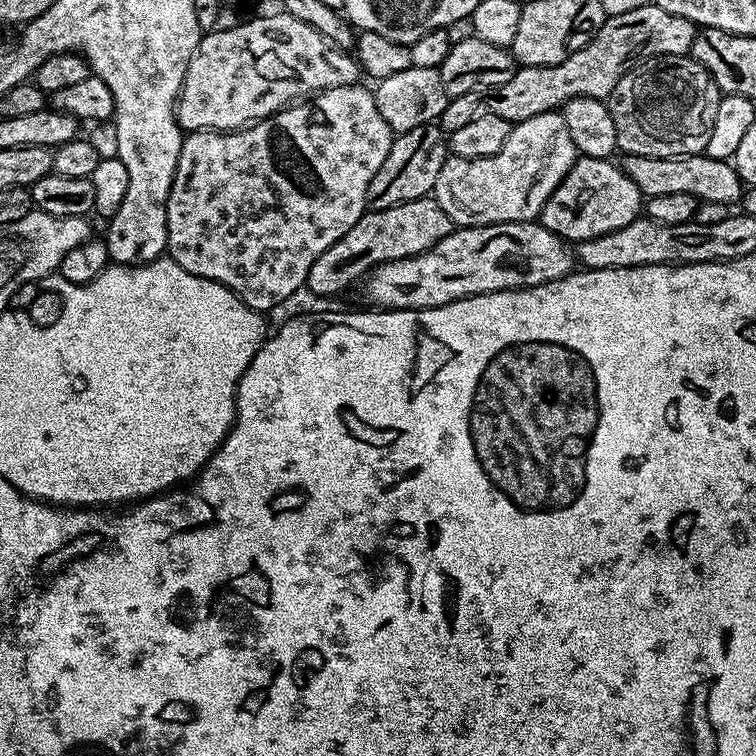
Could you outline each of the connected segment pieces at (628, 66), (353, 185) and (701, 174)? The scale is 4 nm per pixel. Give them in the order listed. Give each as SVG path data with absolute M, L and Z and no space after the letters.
M655 2L608 16L592 41L582 46L582 50L571 52L562 62L550 66L520 66L514 78L510 78L510 82L502 82L502 86L479 88L470 90L470 94L451 97L446 110L442 110L439 127L451 134L485 114L506 118L513 125L521 124L526 118L563 109L564 104L574 98L607 101L618 80L636 65L657 56L689 55L697 31L697 24L678 18L678 14L669 14Z
M363 83L343 84L337 88L327 88L325 92L315 97L314 103L320 108L311 108L311 103L297 102L287 108L281 108L273 116L258 120L243 128L218 132L189 132L182 142L182 150L178 154L178 166L174 170L174 182L170 186L170 198L166 206L166 222L168 223L167 255L182 270L207 280L218 282L223 288L229 288L235 296L240 297L250 308L261 314L268 314L271 308L284 304L299 288L303 289L308 283L310 266L330 247L358 218L364 215L368 202L368 187L378 174L382 162L386 162L386 154L390 154L390 146L394 139L392 127L378 114L376 98L371 87L363 88Z
M705 154L679 157L642 157L625 155L622 160L624 172L639 186L645 197L690 194L697 201L735 205L742 196L742 181L735 168L727 160L719 160Z

